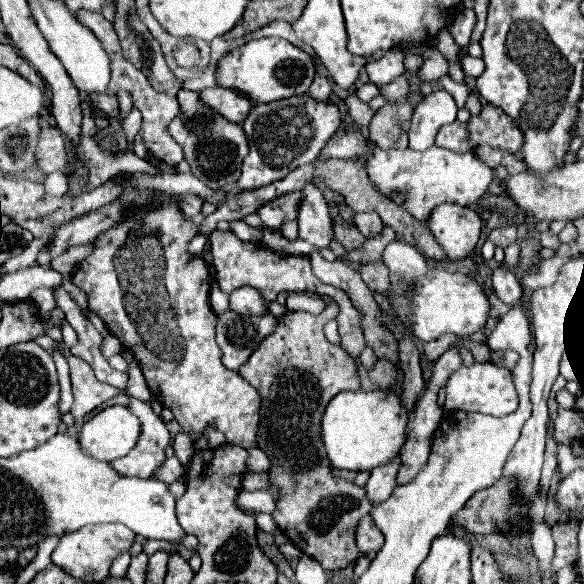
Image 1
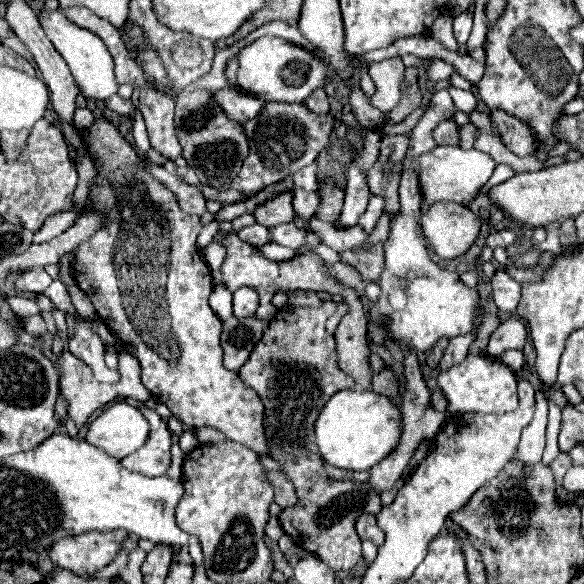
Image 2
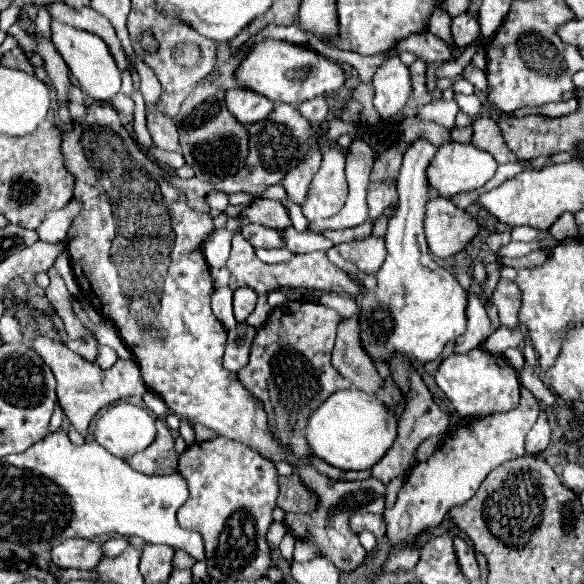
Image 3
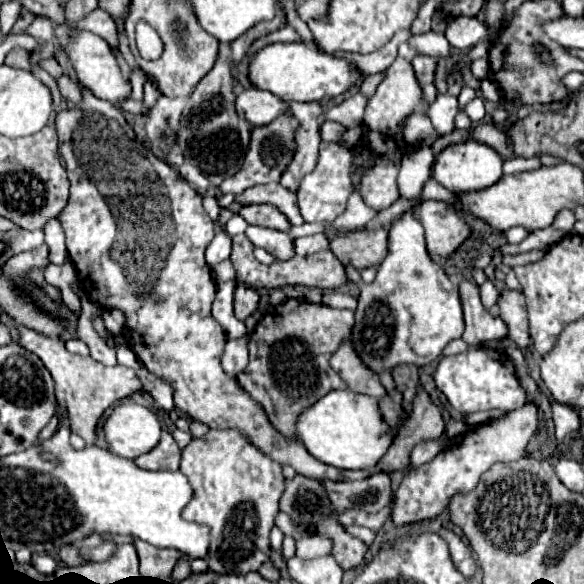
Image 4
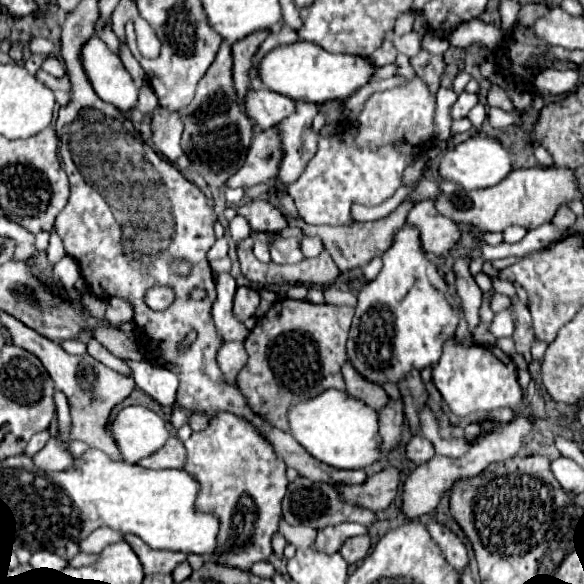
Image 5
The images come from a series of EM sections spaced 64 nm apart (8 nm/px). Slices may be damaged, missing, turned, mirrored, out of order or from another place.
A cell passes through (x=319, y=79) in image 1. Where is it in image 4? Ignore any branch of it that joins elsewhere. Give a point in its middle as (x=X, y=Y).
(x=307, y=139)

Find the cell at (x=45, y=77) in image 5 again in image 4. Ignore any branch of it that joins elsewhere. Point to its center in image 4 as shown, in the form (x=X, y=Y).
(x=70, y=90)

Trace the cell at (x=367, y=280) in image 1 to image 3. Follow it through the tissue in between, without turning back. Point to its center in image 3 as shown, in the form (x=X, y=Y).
(x=369, y=254)

